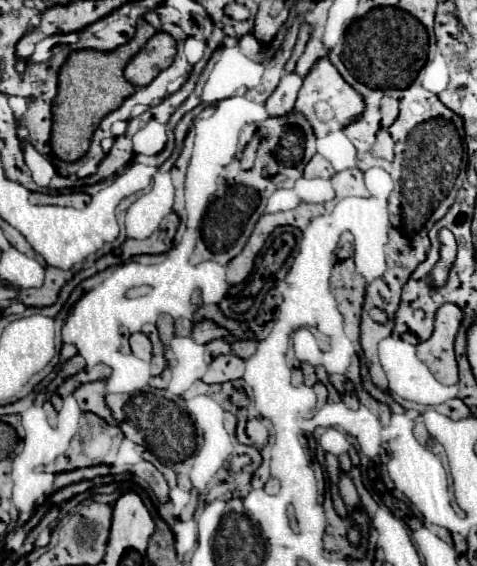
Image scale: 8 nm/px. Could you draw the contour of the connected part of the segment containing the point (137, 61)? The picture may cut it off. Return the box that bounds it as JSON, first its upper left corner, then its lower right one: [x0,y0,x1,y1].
[125,33,177,87]

